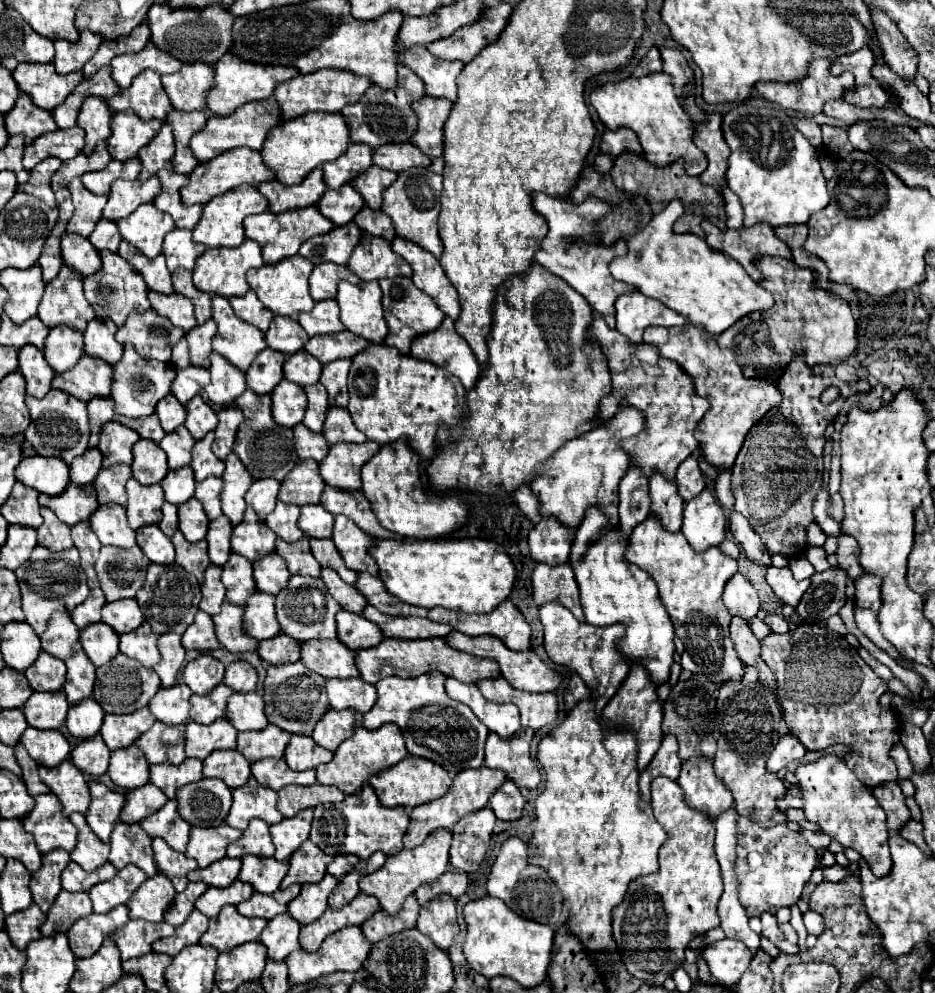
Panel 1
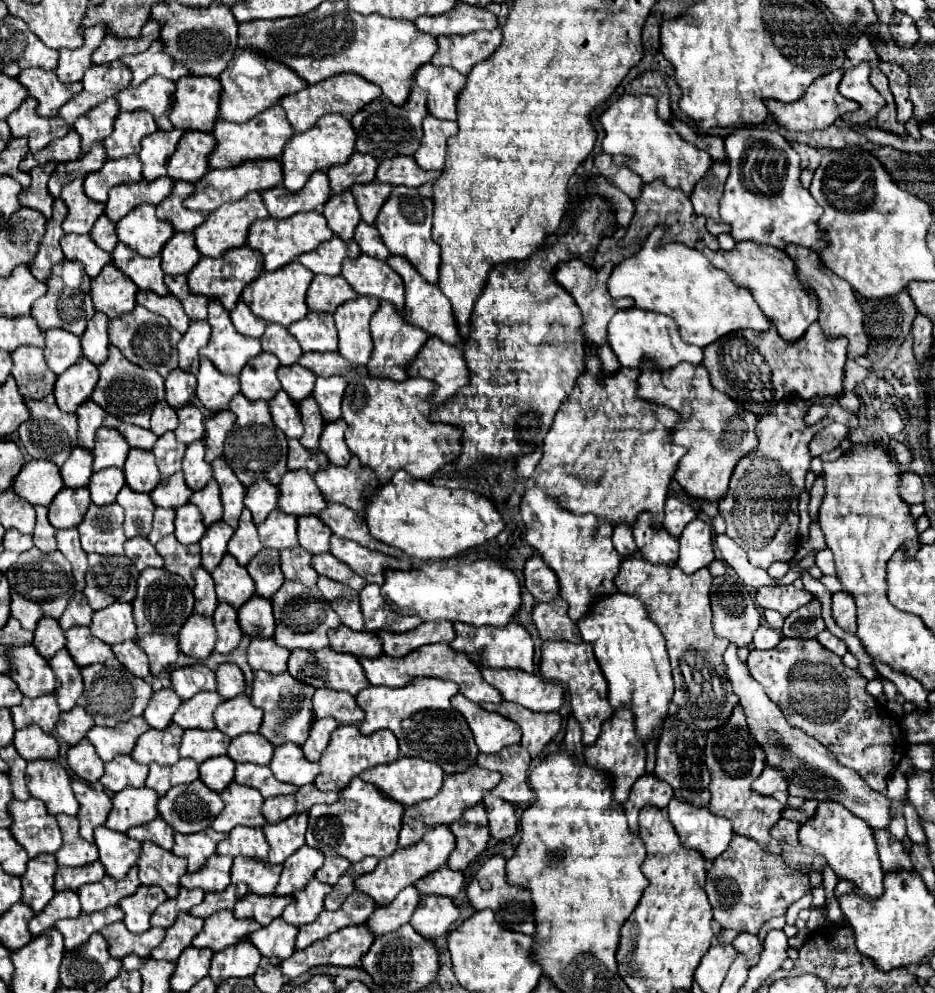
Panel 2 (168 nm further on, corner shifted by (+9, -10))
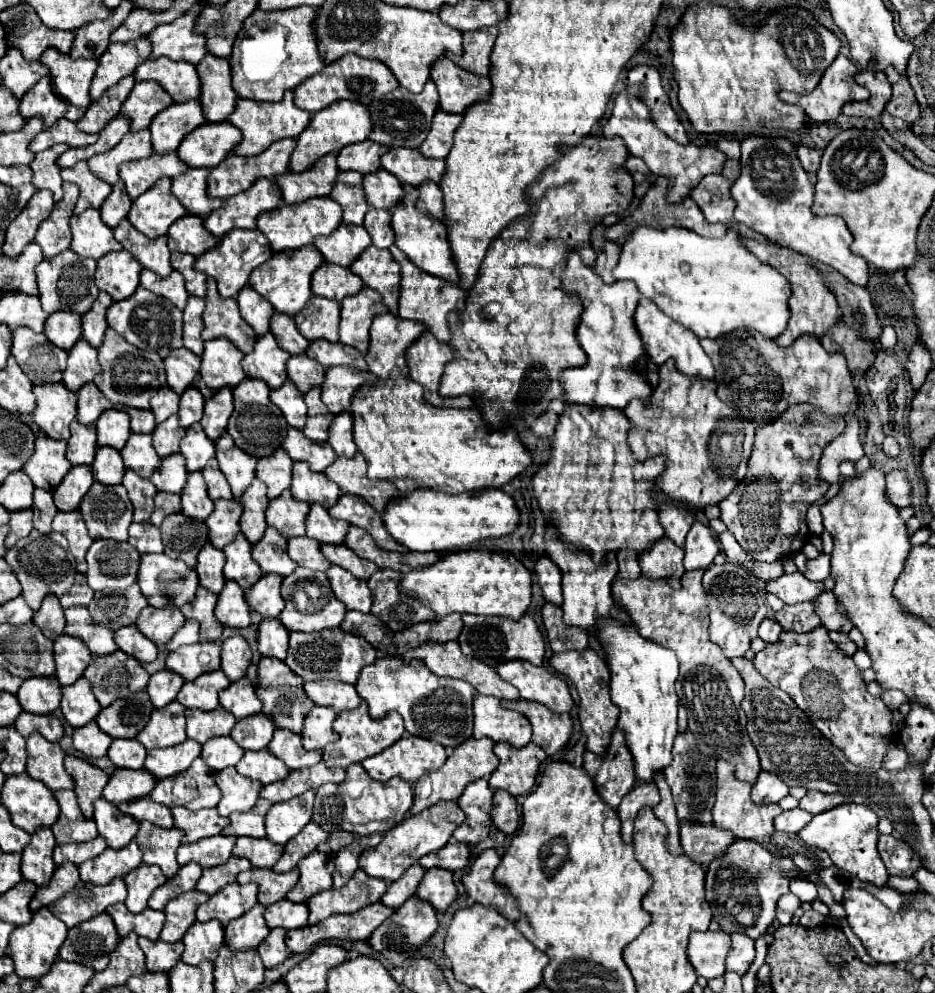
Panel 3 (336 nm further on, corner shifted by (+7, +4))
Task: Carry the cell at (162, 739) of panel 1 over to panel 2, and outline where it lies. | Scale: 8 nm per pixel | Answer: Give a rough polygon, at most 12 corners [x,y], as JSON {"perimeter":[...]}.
{"perimeter":[[183,728],[147,730],[131,758],[139,764],[173,766]]}

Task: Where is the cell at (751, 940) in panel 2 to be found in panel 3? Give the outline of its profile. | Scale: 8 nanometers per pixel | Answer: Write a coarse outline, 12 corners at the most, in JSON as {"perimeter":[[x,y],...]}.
{"perimeter":[[733,932],[727,972],[745,976],[755,958],[753,940]]}

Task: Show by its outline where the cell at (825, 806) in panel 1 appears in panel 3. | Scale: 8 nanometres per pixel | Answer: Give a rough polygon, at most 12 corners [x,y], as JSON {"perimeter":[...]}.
{"perimeter":[[841,804],[799,832],[833,864],[885,886],[877,814]]}

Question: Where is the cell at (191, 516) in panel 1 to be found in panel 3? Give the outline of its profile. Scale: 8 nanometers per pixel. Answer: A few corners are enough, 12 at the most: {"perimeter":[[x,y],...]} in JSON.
{"perimeter":[[201,472],[189,474],[181,492],[187,518],[205,520],[213,512]]}

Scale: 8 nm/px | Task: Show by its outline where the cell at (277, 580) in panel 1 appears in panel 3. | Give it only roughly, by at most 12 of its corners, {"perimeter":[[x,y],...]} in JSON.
{"perimeter":[[275,528],[253,544],[263,572],[287,576],[297,568]]}

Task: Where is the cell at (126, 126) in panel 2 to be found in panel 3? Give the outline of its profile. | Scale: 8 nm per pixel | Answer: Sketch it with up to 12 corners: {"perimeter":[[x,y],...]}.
{"perimeter":[[137,82],[121,114],[131,130],[149,128],[151,120],[173,104],[155,82]]}

